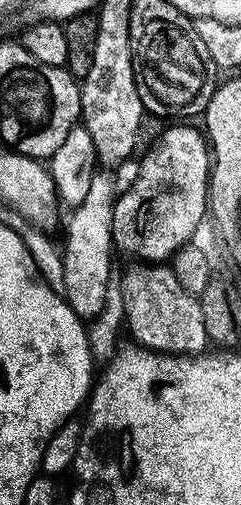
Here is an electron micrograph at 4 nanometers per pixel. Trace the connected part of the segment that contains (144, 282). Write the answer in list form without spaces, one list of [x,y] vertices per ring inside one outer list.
[[[132,265],[124,275],[124,311],[123,318],[126,327],[132,330],[132,335],[137,344],[146,351],[159,351],[162,355],[174,355],[177,357],[191,357],[203,355],[209,350],[208,334],[206,333],[206,321],[202,317],[202,305],[197,296],[186,293],[182,289],[182,281],[168,265]]]

